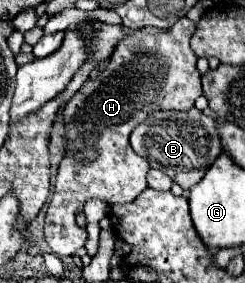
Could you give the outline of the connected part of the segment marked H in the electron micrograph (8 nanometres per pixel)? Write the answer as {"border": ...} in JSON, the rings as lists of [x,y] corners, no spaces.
{"border":[[[182,17],[168,29],[150,27],[130,33],[126,41],[118,45],[108,67],[96,81],[86,81],[64,107],[66,145],[72,145],[76,153],[92,145],[96,157],[92,161],[78,161],[76,155],[68,151],[58,165],[54,195],[44,223],[44,237],[56,255],[74,255],[84,247],[88,235],[76,225],[74,217],[84,209],[88,199],[98,197],[108,205],[130,203],[148,187],[146,173],[150,165],[132,151],[130,133],[150,113],[164,109],[188,111],[202,95],[200,73],[196,69],[198,57],[188,45],[194,29],[196,23]]]}

